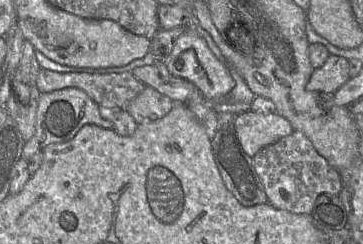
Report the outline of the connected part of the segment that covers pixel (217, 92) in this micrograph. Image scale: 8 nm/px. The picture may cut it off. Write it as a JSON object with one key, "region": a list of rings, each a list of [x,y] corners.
{"region":[[[190,24],[176,40],[172,52],[166,61],[166,67],[173,76],[192,82],[206,101],[218,100],[229,93],[235,86],[230,68],[220,61],[209,49],[206,41],[196,32],[198,24]]]}

